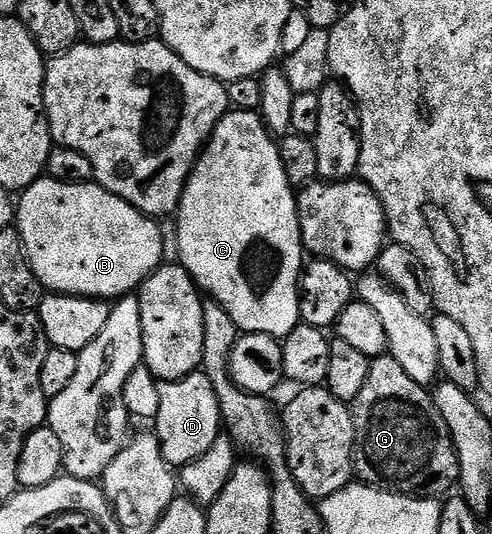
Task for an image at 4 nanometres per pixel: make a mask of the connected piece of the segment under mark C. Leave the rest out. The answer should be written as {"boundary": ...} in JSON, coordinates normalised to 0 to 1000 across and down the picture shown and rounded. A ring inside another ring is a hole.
{"boundary":[[[463,204],[461,215],[437,236],[435,247],[421,260],[396,311],[388,316],[386,330],[372,354],[364,376],[360,410],[364,408],[364,483],[362,489],[388,513],[398,536],[415,552],[427,554],[445,566],[465,592],[486,609],[488,620],[506,625],[545,625],[569,637],[593,625],[612,607],[608,594],[608,524],[616,519],[620,504],[620,470],[612,419],[608,418],[608,382],[604,376],[602,350],[591,346],[587,330],[579,330],[579,307],[569,268],[561,264],[543,234],[535,228],[535,215],[516,206]]]}

